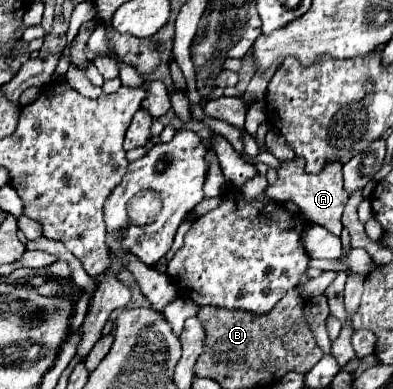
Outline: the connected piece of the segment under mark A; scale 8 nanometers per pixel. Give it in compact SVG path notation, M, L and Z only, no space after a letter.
M282 161L278 167L278 181L276 185L270 185L266 189L268 199L274 201L292 201L294 205L300 207L300 211L304 213L304 217L308 217L312 223L318 223L322 227L326 227L332 235L340 235L342 231L342 211L344 205L348 201L348 195L342 187L342 163L328 163L324 165L324 169L318 175L308 175L304 171L304 163L302 161Z

